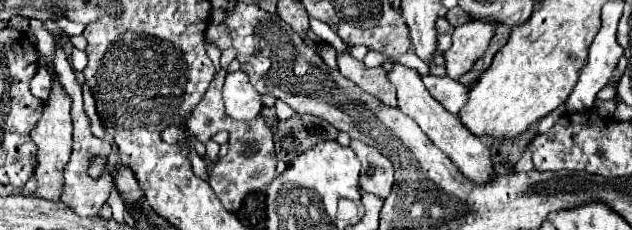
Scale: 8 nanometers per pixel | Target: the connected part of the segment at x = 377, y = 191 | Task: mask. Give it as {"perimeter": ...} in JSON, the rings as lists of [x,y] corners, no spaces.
{"perimeter":[[[351,142],[351,148],[361,160],[361,180],[359,180],[361,190],[385,200],[393,186],[391,162],[371,146],[365,146],[363,142]]]}

